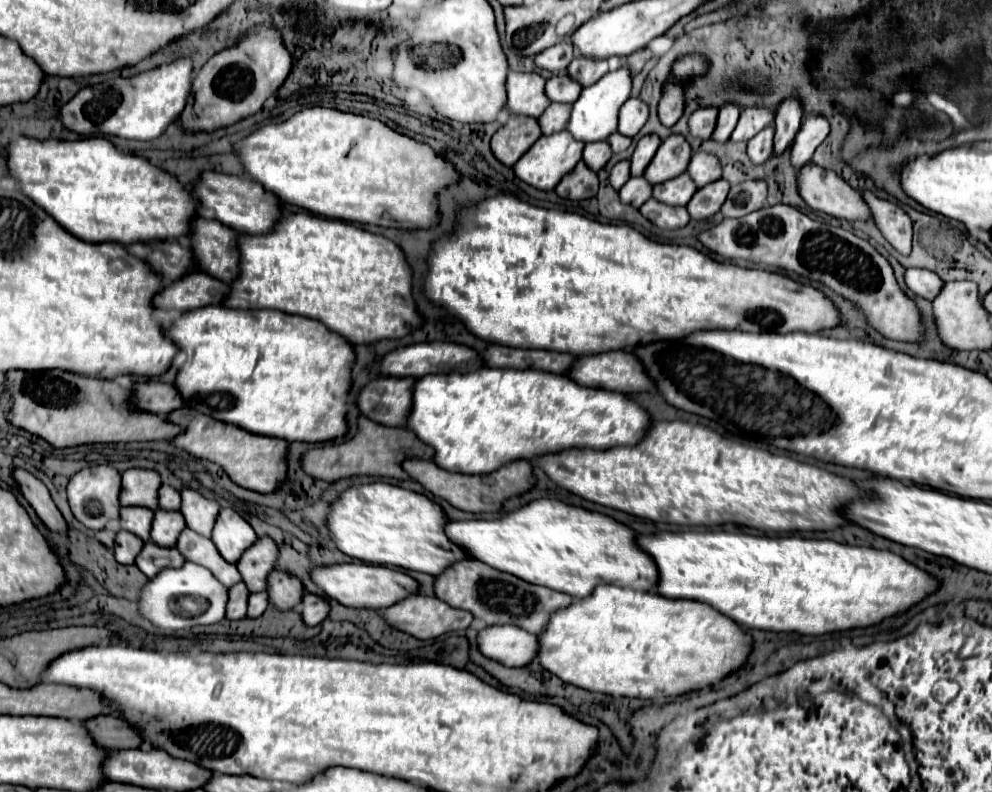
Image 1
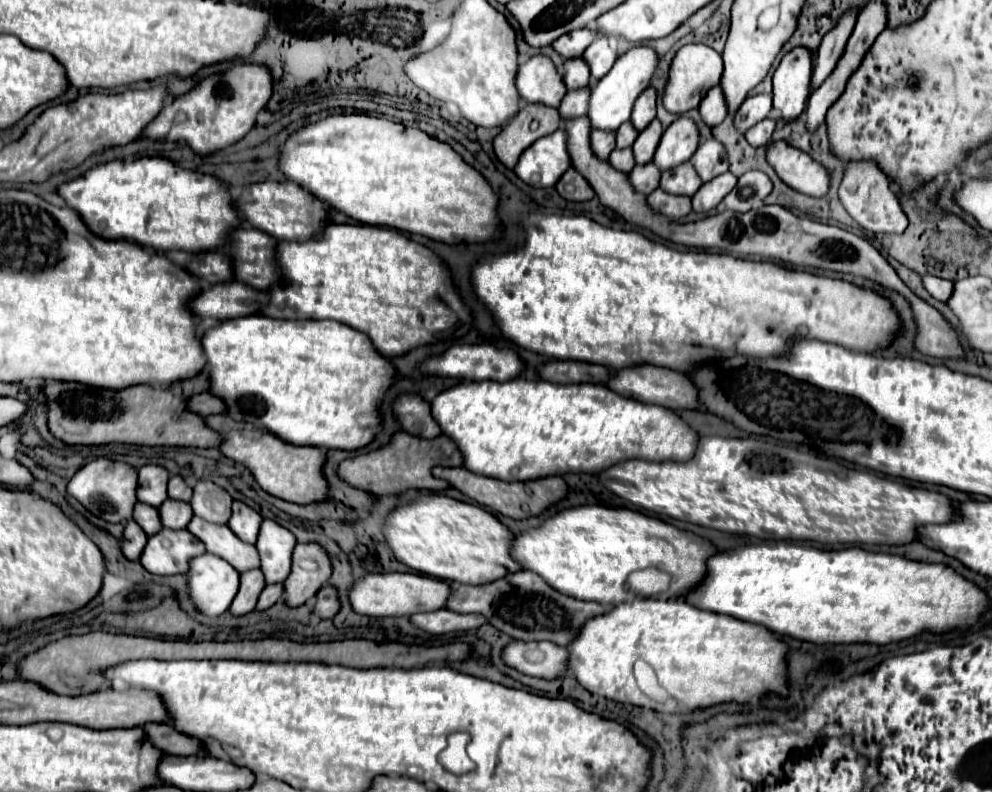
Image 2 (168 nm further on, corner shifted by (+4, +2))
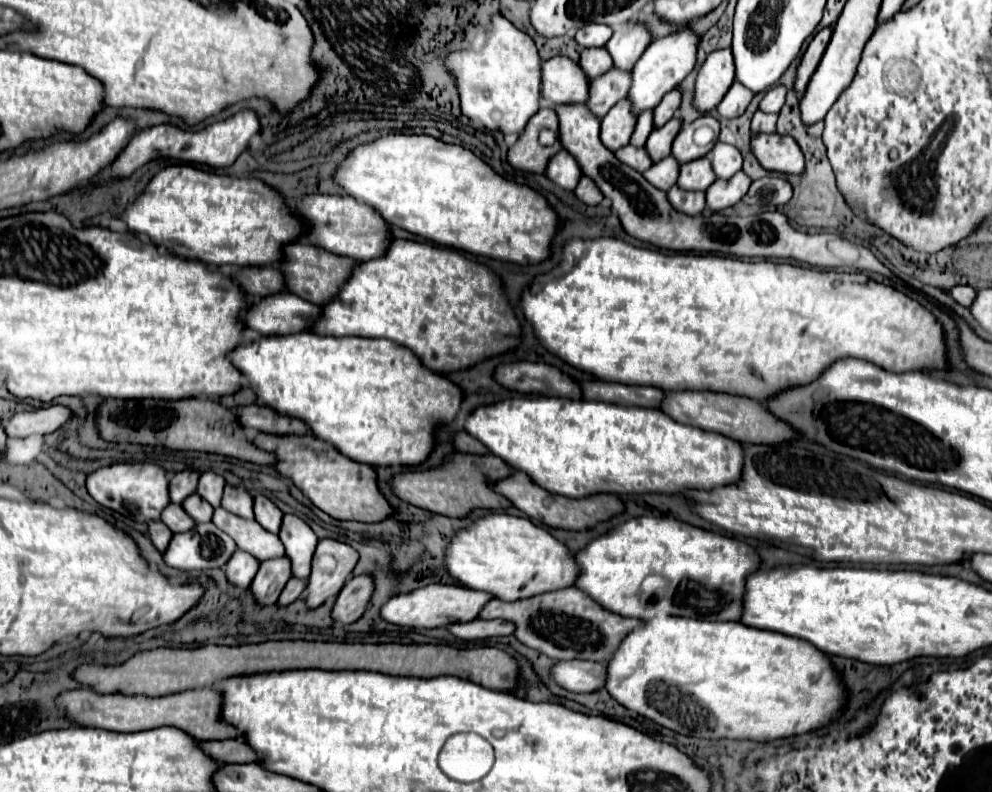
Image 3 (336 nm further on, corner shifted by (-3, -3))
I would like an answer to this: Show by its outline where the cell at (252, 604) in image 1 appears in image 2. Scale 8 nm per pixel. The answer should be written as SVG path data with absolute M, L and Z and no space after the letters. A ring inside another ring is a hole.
M284 583L266 585L266 587L264 587L264 591L262 591L262 595L260 595L260 599L258 599L256 609L258 609L258 611L264 611L264 609L272 607L272 605L282 597L282 593L284 593Z

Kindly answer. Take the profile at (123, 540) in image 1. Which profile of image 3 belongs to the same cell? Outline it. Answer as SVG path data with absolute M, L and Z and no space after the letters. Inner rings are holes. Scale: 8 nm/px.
M151 522L151 524L149 524L149 538L151 538L153 546L155 546L159 552L165 552L171 536L173 536L173 534L169 532L169 528L167 528L163 522Z

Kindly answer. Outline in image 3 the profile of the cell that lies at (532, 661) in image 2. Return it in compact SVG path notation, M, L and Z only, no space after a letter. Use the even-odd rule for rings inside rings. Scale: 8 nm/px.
M557 660L551 678L569 692L593 692L605 684L605 664L591 660Z

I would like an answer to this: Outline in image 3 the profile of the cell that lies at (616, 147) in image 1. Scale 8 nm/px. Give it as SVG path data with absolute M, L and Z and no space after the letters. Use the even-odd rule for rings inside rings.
M643 112L643 114L637 118L637 124L635 124L635 130L633 130L633 134L631 134L631 142L629 142L629 144L641 148L641 146L647 142L651 130L653 130L653 112Z

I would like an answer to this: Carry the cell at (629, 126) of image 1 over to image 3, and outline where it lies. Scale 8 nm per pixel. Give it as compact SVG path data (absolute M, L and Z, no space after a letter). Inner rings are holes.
M671 90L663 96L663 100L659 102L659 106L653 110L653 126L661 128L667 120L673 118L675 110L681 104L681 92L679 90Z

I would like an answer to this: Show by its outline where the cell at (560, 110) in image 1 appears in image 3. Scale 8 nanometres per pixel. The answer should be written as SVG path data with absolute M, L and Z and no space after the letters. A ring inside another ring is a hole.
M611 68L597 80L591 80L589 98L585 106L601 120L611 110L611 106L615 106L619 100L625 98L627 88L629 88L629 72L617 72L617 68Z

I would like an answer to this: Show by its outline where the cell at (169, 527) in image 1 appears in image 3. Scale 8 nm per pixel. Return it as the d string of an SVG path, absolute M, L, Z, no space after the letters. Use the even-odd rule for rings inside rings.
M191 494L183 500L183 510L193 518L195 524L203 524L203 522L209 522L211 520L211 514L213 514L213 508L209 504L205 504L205 500L201 500L197 494Z

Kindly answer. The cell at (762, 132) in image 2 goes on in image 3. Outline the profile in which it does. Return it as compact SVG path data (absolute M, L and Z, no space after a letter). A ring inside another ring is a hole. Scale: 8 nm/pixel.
M761 110L755 112L753 122L751 122L751 132L753 134L773 134L775 132L775 122L777 122L777 114L765 114Z

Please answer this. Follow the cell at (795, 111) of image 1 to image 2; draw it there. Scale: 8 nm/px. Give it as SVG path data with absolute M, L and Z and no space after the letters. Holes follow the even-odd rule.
M794 47L786 53L774 71L774 109L790 121L804 111L810 95L812 53L806 47Z

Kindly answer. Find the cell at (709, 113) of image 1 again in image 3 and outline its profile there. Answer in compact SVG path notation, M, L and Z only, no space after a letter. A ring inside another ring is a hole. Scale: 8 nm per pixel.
M733 84L729 88L729 92L725 94L725 98L719 102L717 106L717 114L723 118L737 118L745 112L745 108L749 106L753 98L753 92L749 92L747 88L743 88L741 84Z

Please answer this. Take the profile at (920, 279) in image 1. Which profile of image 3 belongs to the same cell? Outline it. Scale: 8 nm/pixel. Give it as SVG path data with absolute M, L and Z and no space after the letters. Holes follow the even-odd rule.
M955 286L949 290L949 294L953 296L953 300L961 306L967 306L969 302L973 302L973 296L975 296L975 288L971 286Z

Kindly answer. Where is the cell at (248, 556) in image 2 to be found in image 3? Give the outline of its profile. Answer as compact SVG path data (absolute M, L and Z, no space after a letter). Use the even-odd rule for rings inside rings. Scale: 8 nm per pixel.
M217 508L213 512L211 522L217 524L219 530L229 534L239 550L249 552L259 562L283 556L281 540L277 540L277 534L265 532L255 520L241 520L239 516L233 516L231 512Z

